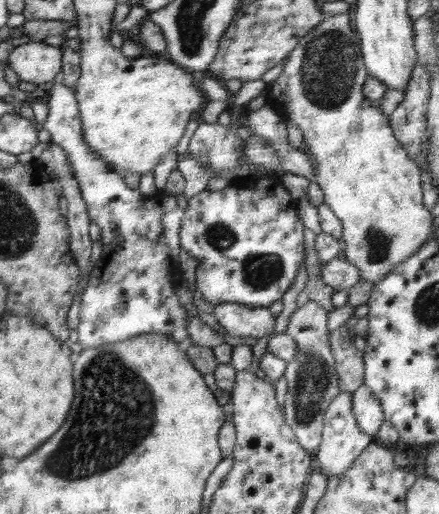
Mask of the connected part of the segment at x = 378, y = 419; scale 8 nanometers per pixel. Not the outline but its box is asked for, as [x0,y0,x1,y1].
[353,384,385,437]

